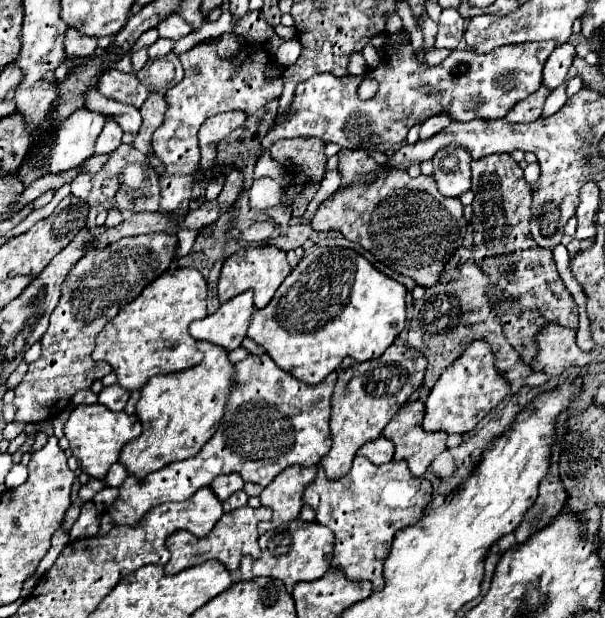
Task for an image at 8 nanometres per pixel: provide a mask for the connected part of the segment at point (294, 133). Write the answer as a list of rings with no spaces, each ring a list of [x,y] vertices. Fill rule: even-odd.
[[[548,41],[520,43],[520,47],[498,47],[496,51],[484,55],[470,49],[456,49],[442,61],[442,65],[436,67],[420,65],[412,45],[404,45],[394,55],[382,55],[374,73],[364,75],[374,77],[380,83],[378,93],[368,101],[360,101],[356,95],[362,77],[340,79],[332,73],[316,73],[296,85],[296,95],[290,107],[294,115],[286,123],[274,125],[262,139],[262,147],[270,149],[282,137],[318,137],[324,143],[336,143],[348,149],[368,149],[368,145],[376,145],[380,151],[388,151],[392,145],[406,139],[408,129],[416,121],[424,121],[440,111],[446,111],[456,121],[500,119],[520,99],[540,87],[542,67],[556,45],[558,43]]]

